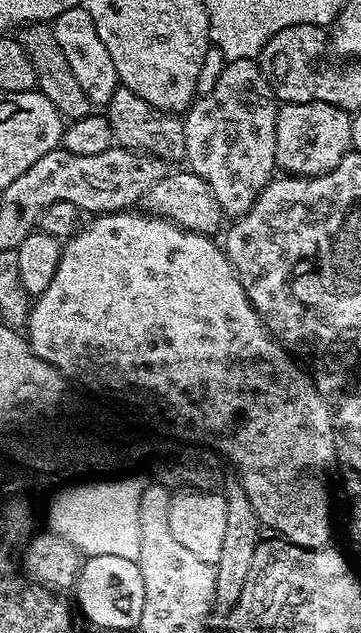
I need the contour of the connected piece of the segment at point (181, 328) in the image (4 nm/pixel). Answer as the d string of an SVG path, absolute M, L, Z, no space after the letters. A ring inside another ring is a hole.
M115 210L93 215L89 219L92 221L85 228L77 227L63 241L58 268L54 270L50 284L42 295L31 301L28 309L28 345L39 357L58 368L69 381L81 380L84 384L93 384L96 388L113 392L118 399L133 404L158 431L169 432L177 441L212 442L208 440L215 436L224 436L220 440L219 451L225 457L232 456L236 463L236 468L240 471L240 484L246 490L250 506L254 506L254 514L258 514L261 525L265 529L273 528L277 537L289 540L291 544L303 548L325 547L332 536L332 504L328 501L328 488L324 485L323 476L327 474L332 459L338 456L338 432L334 427L334 412L331 407L328 409L328 404L324 401L327 400L325 393L317 390L313 377L305 371L301 361L274 335L273 329L260 315L260 309L249 298L239 274L228 259L227 251L217 241L216 245L211 235L181 227L148 210L132 211L136 210Z

